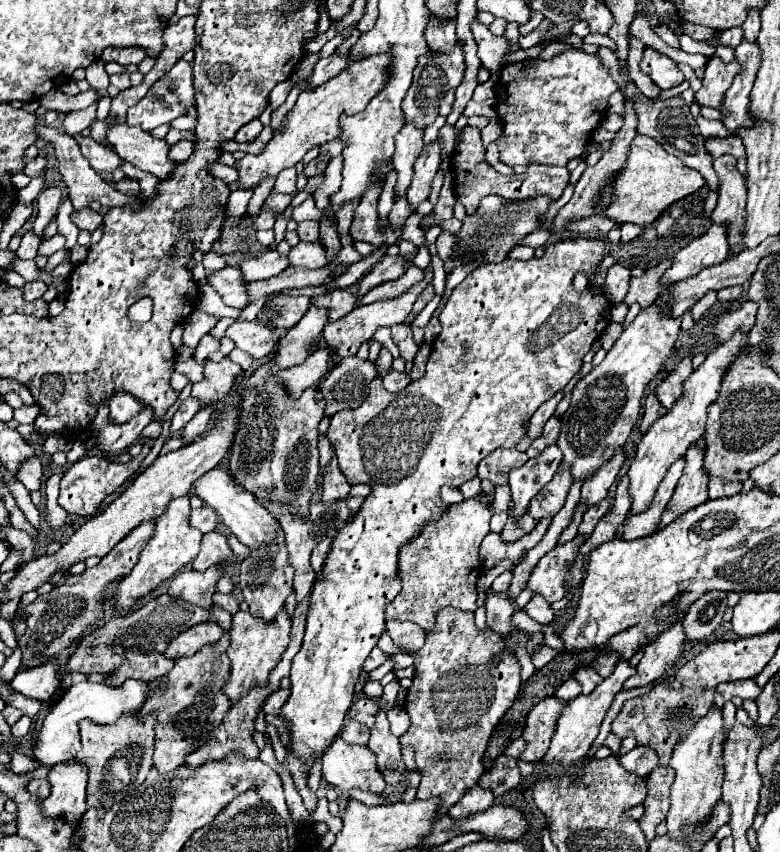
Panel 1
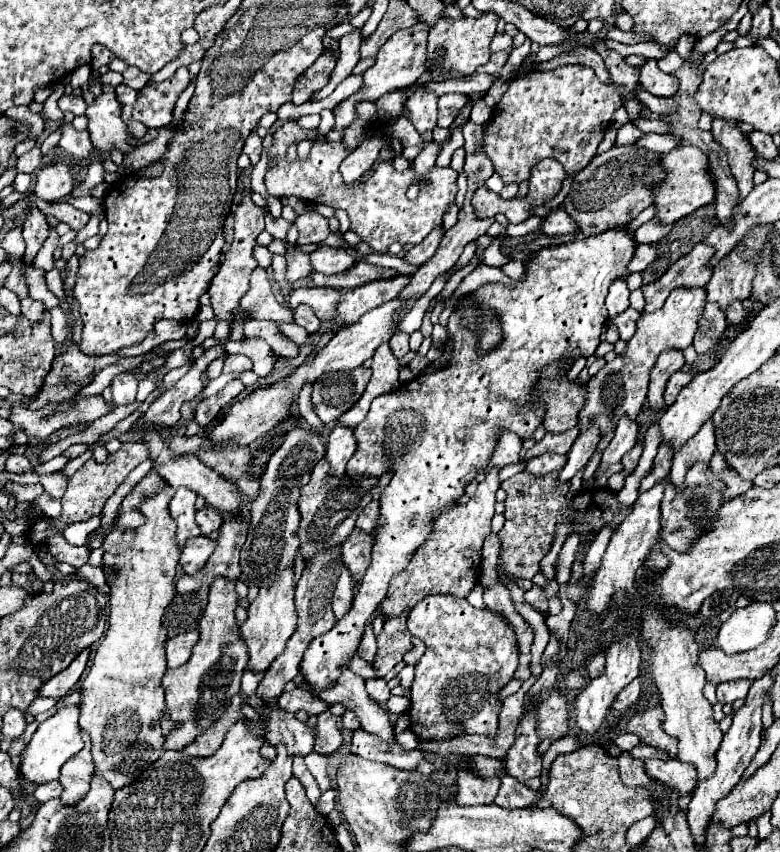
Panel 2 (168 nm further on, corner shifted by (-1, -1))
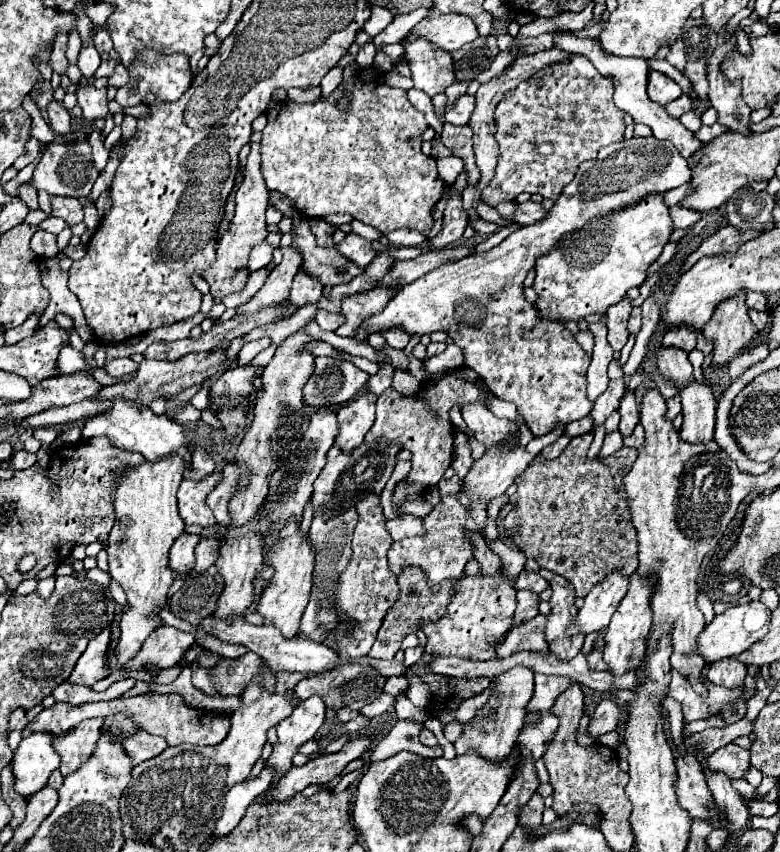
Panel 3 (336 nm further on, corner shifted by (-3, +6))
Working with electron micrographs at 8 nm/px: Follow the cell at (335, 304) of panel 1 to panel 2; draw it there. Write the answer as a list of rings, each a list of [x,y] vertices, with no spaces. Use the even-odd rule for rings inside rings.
[[[299,287],[289,297],[289,307],[309,305],[319,319],[333,319],[337,311],[337,299],[339,291],[335,289],[323,289],[323,287]]]

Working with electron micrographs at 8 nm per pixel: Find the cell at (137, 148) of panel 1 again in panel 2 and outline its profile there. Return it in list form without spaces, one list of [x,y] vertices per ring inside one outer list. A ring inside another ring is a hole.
[[[103,93],[95,97],[95,101],[87,105],[85,115],[89,119],[87,131],[97,149],[109,153],[113,147],[117,147],[123,151],[123,155],[135,149],[127,145],[127,139],[131,139],[133,135],[127,133],[127,127],[121,119],[121,105],[117,103],[113,93]]]

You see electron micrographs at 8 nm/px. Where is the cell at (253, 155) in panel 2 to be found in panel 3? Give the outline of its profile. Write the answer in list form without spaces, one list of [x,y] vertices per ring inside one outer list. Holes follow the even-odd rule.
[[[251,142],[251,154],[247,156],[245,178],[235,194],[235,202],[237,202],[235,216],[229,228],[225,230],[225,234],[221,236],[221,240],[217,242],[217,262],[203,274],[203,278],[211,286],[213,298],[223,298],[233,292],[241,292],[245,288],[247,278],[249,278],[249,268],[247,268],[249,254],[269,234],[267,224],[265,224],[265,210],[269,202],[267,202],[267,188],[263,184],[263,174],[261,174],[261,144],[259,142]]]

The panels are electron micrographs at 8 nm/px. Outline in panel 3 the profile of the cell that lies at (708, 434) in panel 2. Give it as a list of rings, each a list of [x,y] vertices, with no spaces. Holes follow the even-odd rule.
[[[689,382],[679,392],[683,404],[683,426],[679,438],[683,442],[707,444],[715,430],[715,396],[709,382]]]

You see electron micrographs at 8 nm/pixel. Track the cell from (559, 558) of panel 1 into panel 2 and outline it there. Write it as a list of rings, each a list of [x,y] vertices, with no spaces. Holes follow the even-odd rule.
[[[533,587],[533,589],[529,589],[529,591],[525,591],[525,603],[527,605],[531,605],[535,611],[539,611],[539,613],[547,613],[547,597],[545,597],[545,591],[543,591],[543,587]]]

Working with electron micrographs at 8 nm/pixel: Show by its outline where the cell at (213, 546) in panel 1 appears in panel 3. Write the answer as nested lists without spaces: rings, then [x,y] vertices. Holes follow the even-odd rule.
[[[183,532],[175,540],[175,544],[171,548],[171,554],[169,554],[169,566],[175,572],[187,574],[187,572],[193,570],[193,566],[195,566],[195,554],[193,554],[193,550],[199,544],[199,540],[201,540],[199,534],[187,534],[187,532]]]

